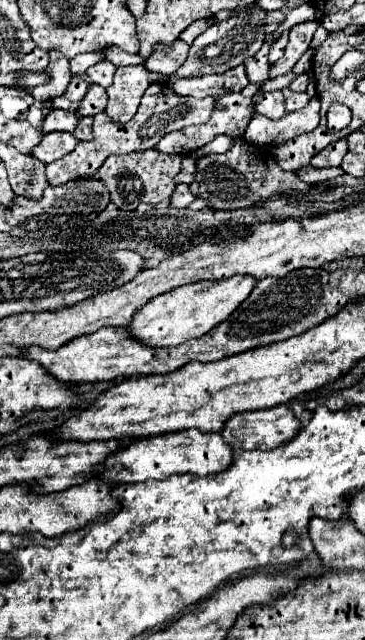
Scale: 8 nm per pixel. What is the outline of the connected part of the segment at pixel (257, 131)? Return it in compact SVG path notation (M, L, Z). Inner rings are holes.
M313 97L307 107L295 113L285 113L279 121L271 121L265 115L255 113L251 123L247 125L243 139L255 145L279 145L301 133L313 131L319 122L320 101L317 97Z

